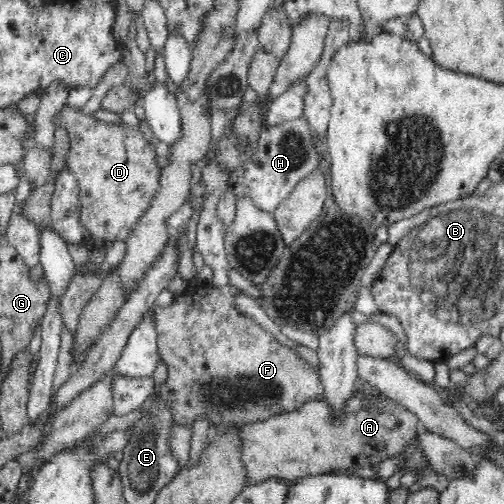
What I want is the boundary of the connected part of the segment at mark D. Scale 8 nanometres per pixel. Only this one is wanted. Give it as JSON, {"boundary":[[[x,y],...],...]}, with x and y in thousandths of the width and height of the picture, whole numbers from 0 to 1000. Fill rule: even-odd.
{"boundary":[[[129,210],[121,222],[105,242],[129,250],[141,278],[133,329],[161,373],[161,442],[181,460],[181,476],[169,486],[177,494],[185,472],[202,474],[212,484],[246,478],[262,444],[294,413],[313,377],[313,308],[278,254],[196,240],[155,214]]]}

